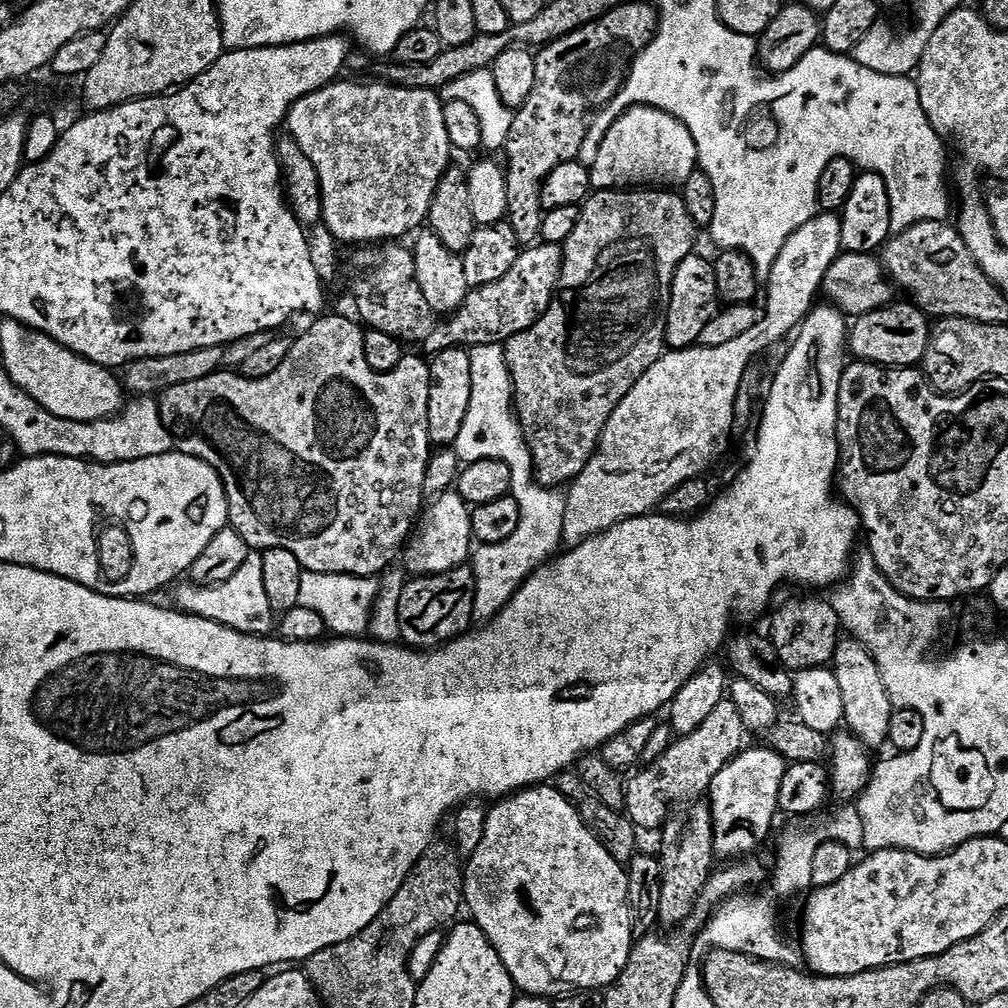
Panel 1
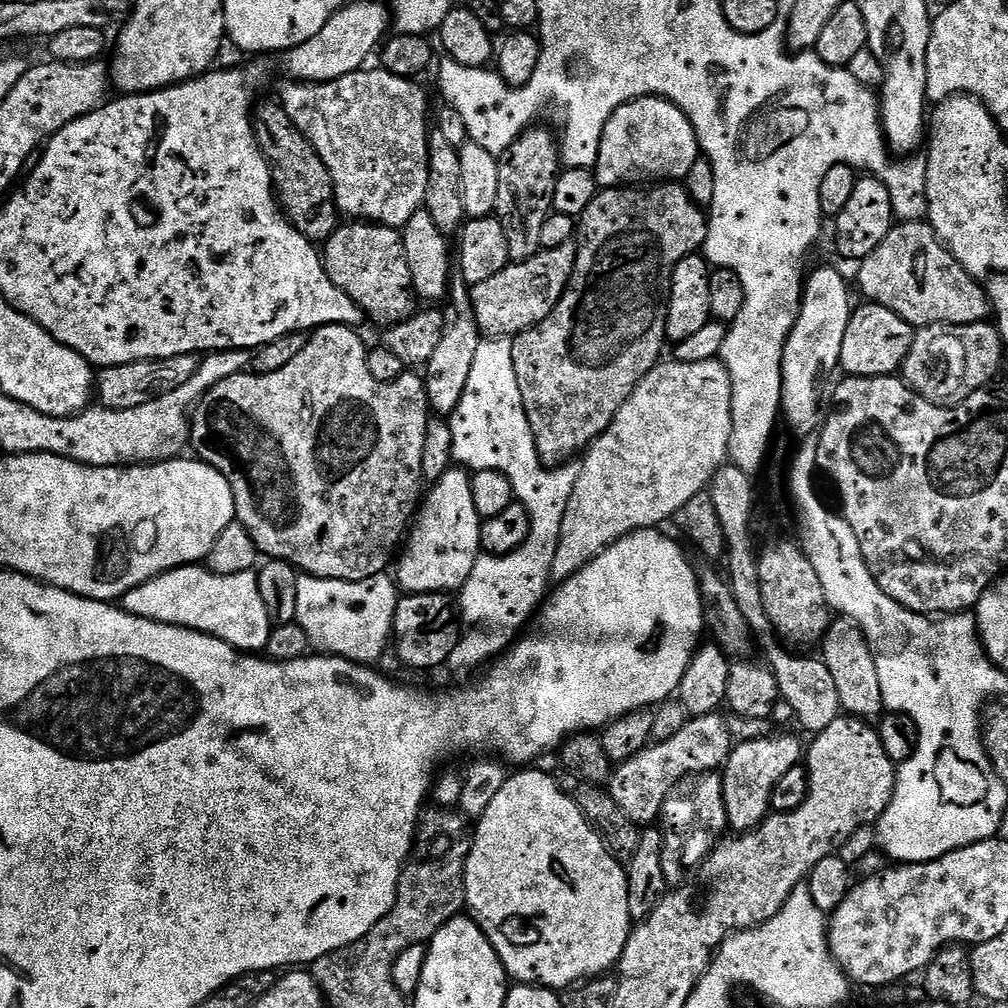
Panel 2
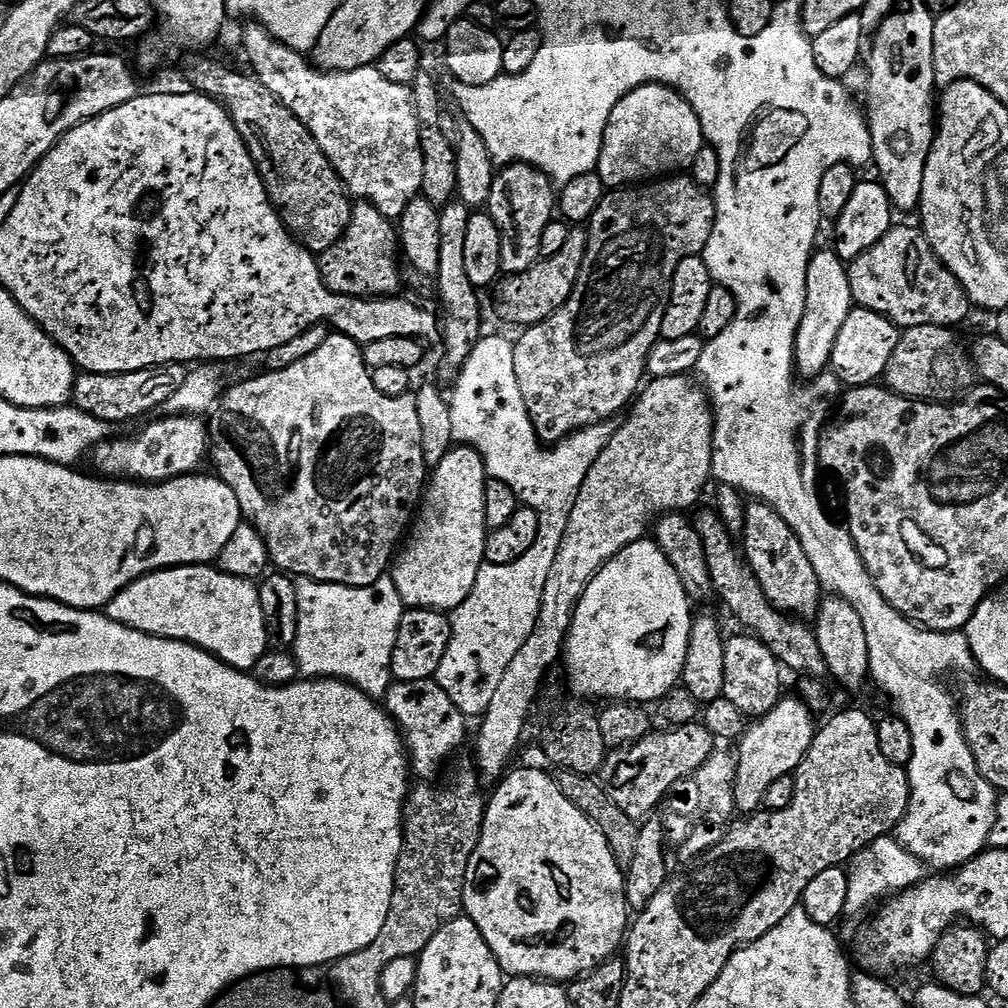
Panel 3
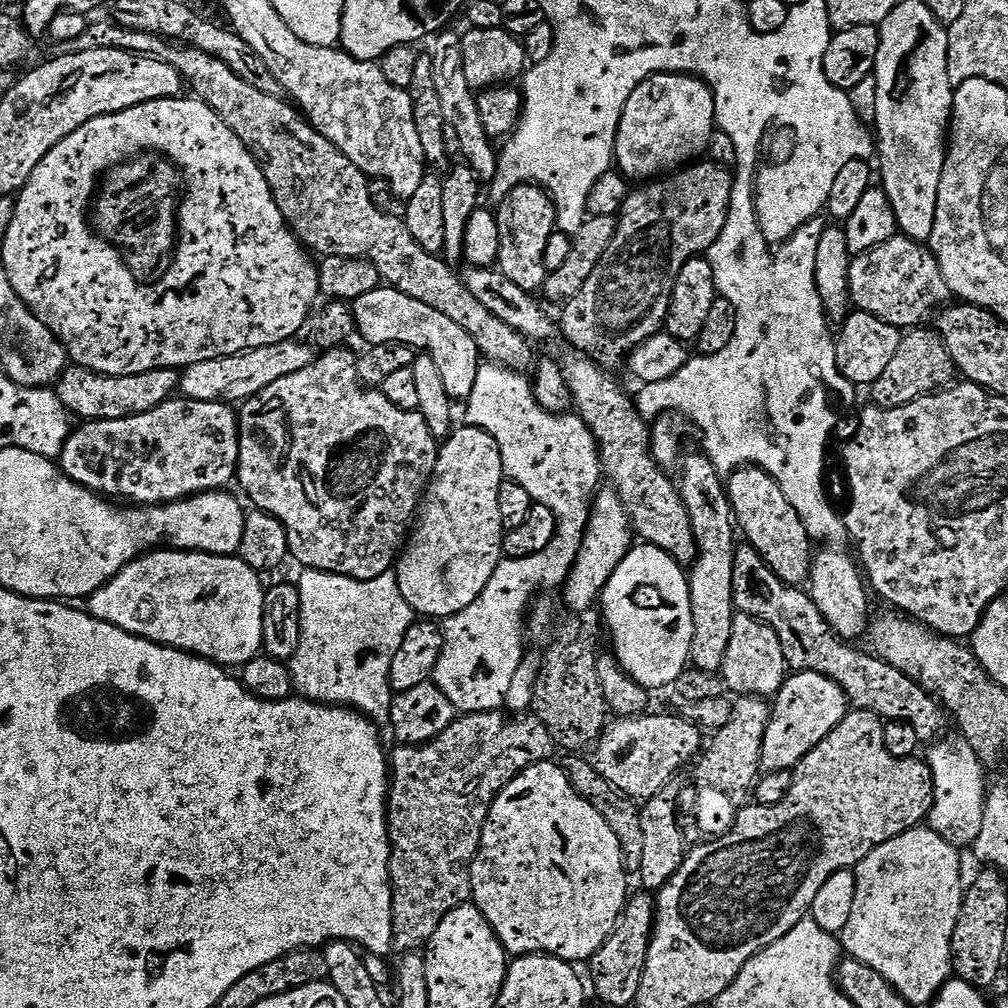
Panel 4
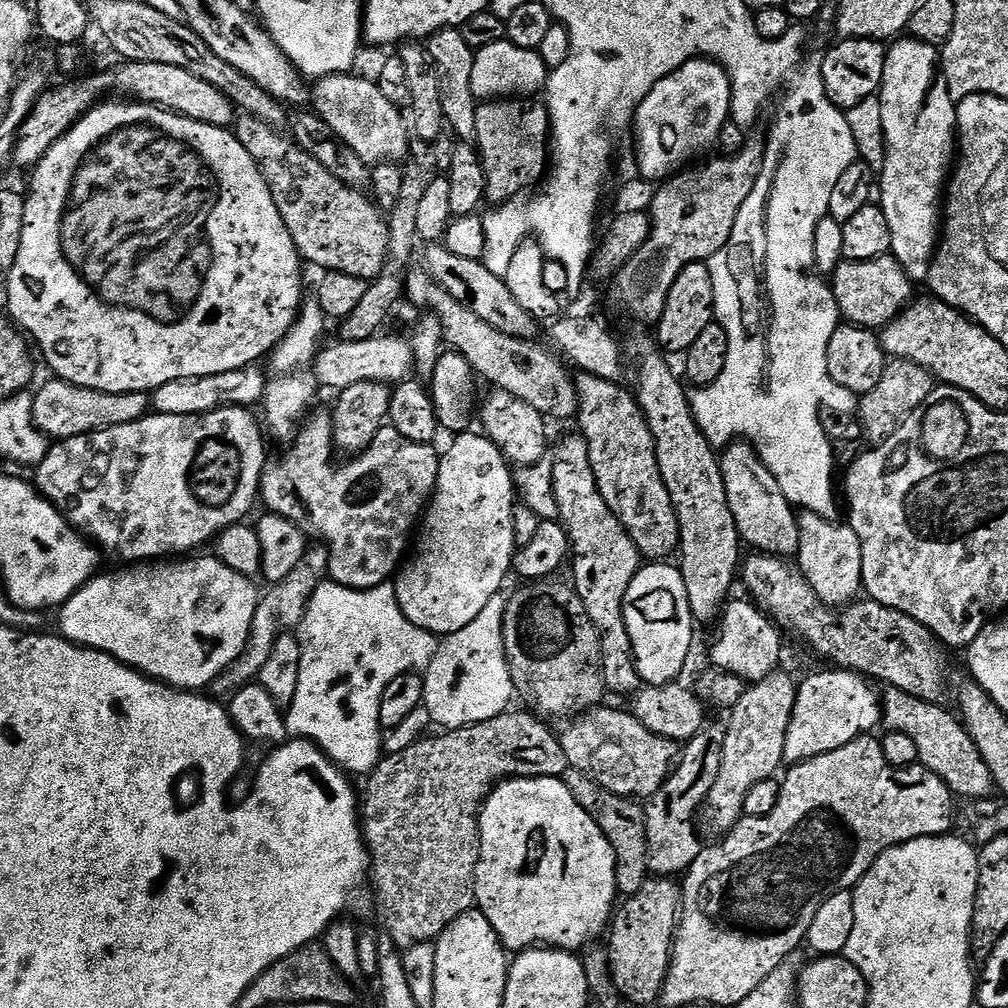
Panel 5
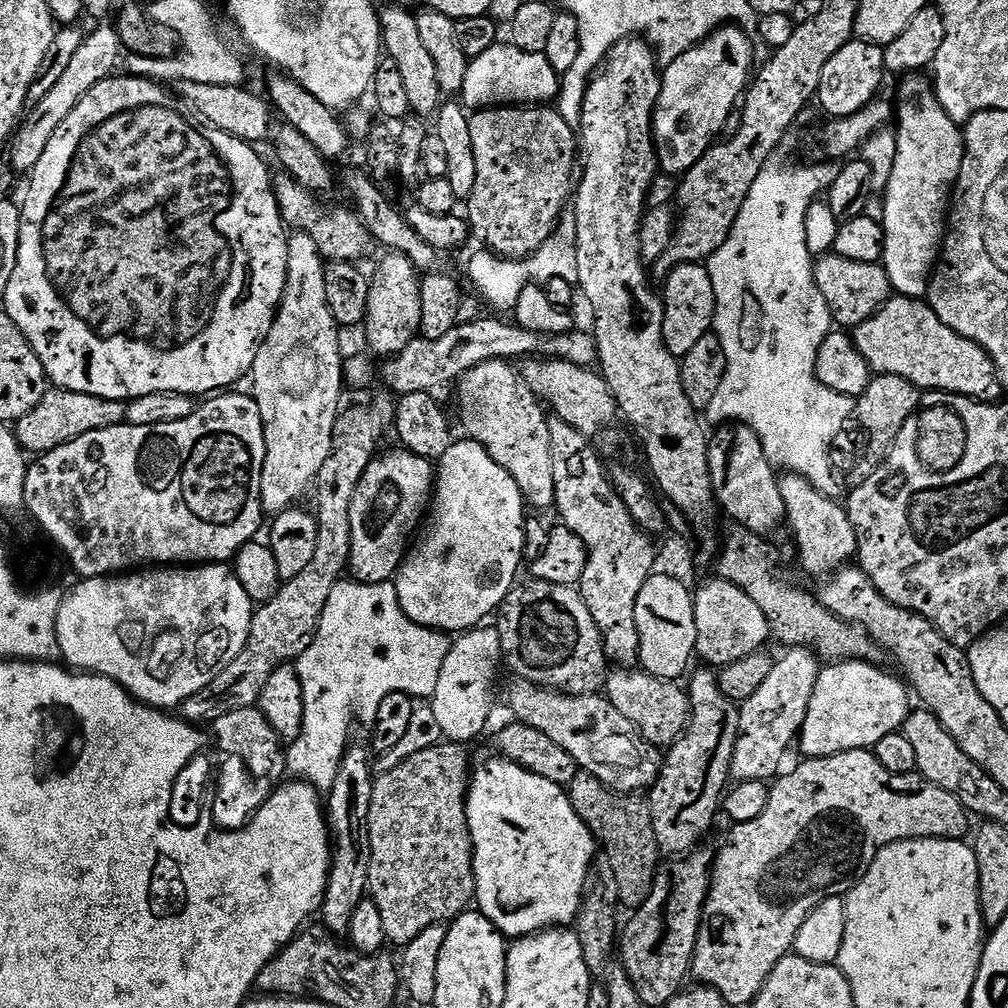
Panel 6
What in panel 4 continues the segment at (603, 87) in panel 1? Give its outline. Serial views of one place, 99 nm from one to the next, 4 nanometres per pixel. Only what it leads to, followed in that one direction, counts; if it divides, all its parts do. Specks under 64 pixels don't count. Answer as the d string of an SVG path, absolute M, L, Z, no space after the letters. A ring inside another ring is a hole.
M519 184L510 192L508 196L503 197L503 199L499 201L499 204L500 208L498 207L498 211L496 212L496 221L498 222L498 238L500 239L500 259L498 261L498 269L500 268L501 274L504 275L503 279L507 281L507 283L518 286L524 292L529 294L536 294L536 292L539 293L541 289L543 289L545 280L549 276L549 272L546 268L546 262L544 262L543 259L546 257L546 246L550 240L550 236L553 234L553 232L557 231L556 205L552 203L551 196L549 196L539 184Z

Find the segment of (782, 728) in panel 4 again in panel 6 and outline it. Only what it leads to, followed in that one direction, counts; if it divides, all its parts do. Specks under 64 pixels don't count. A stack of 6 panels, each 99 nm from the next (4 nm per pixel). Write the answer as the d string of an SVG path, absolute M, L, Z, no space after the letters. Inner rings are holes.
M862 660L832 662L821 667L820 677L814 686L814 694L810 698L810 706L806 710L804 725L800 728L798 737L798 748L805 752L803 754L805 757L833 756L855 748L872 750L875 749L878 742L881 742L882 738L903 729L904 720L910 711L909 689L899 675L897 675L898 677L891 676L890 673L883 672L882 669L883 667Z

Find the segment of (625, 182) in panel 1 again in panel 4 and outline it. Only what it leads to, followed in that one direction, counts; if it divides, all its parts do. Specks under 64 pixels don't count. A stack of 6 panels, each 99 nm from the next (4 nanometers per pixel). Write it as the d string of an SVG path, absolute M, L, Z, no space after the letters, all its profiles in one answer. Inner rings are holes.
M659 72L636 87L622 110L615 167L629 181L651 182L703 157L716 131L716 107L708 85L687 74Z

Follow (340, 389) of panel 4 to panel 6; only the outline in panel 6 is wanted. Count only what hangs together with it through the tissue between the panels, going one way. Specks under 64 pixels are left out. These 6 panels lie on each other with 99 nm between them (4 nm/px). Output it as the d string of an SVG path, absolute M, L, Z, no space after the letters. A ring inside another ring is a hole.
M399 451L377 455L356 483L350 506L350 572L361 584L386 584L395 577L434 495L433 461L414 452Z

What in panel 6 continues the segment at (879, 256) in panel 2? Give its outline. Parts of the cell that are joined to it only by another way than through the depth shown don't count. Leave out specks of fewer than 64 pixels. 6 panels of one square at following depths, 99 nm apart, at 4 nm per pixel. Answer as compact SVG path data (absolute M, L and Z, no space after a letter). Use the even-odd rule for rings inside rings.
M824 254L815 261L816 285L826 298L833 321L845 329L855 329L856 325L870 319L874 313L893 295L892 283L883 263L867 264L854 262L835 254Z

